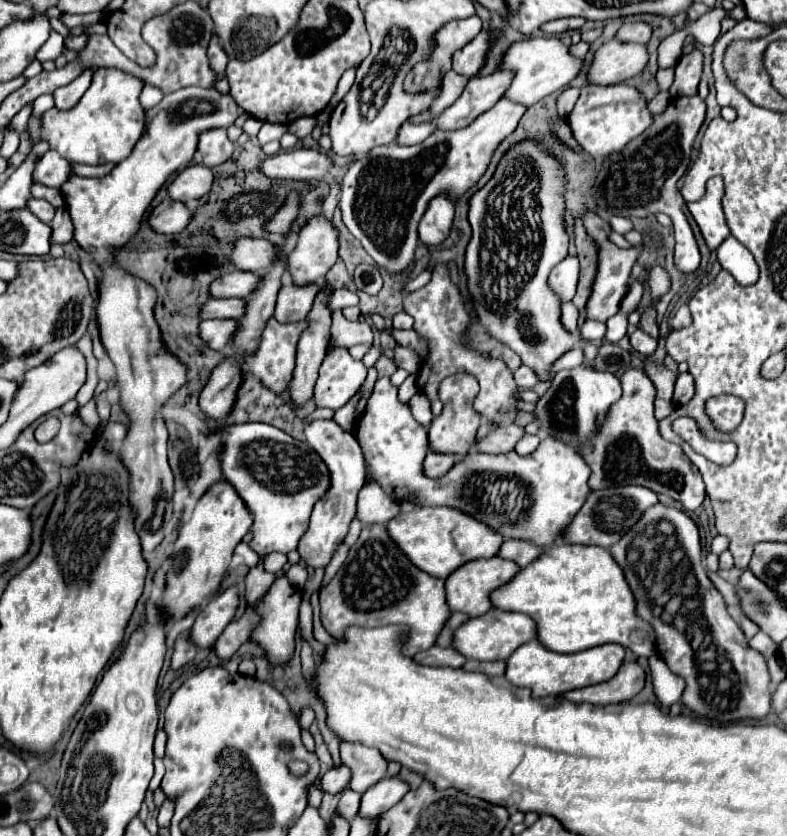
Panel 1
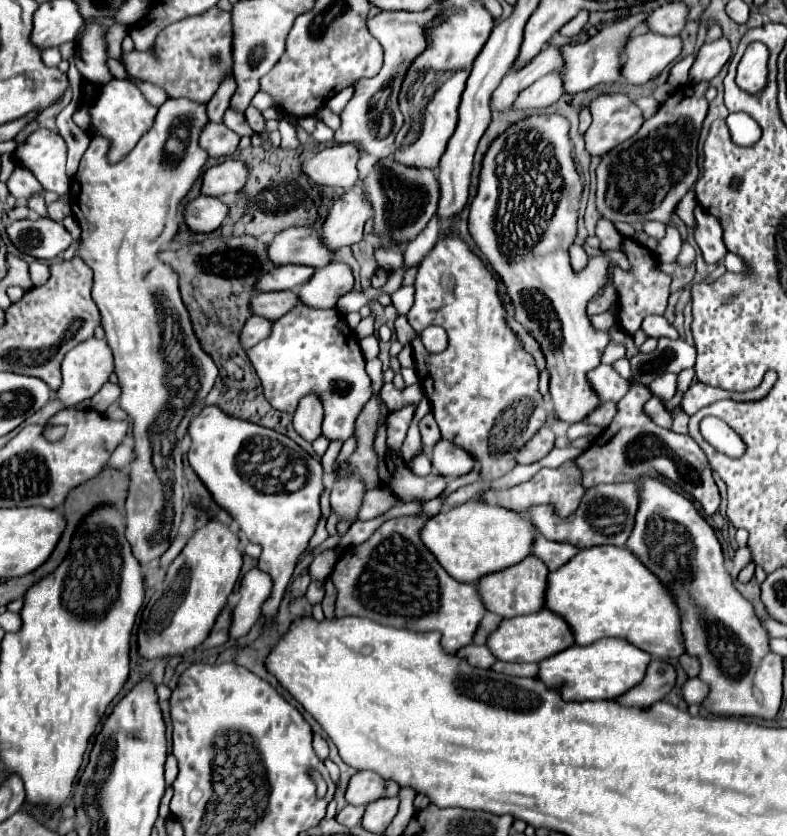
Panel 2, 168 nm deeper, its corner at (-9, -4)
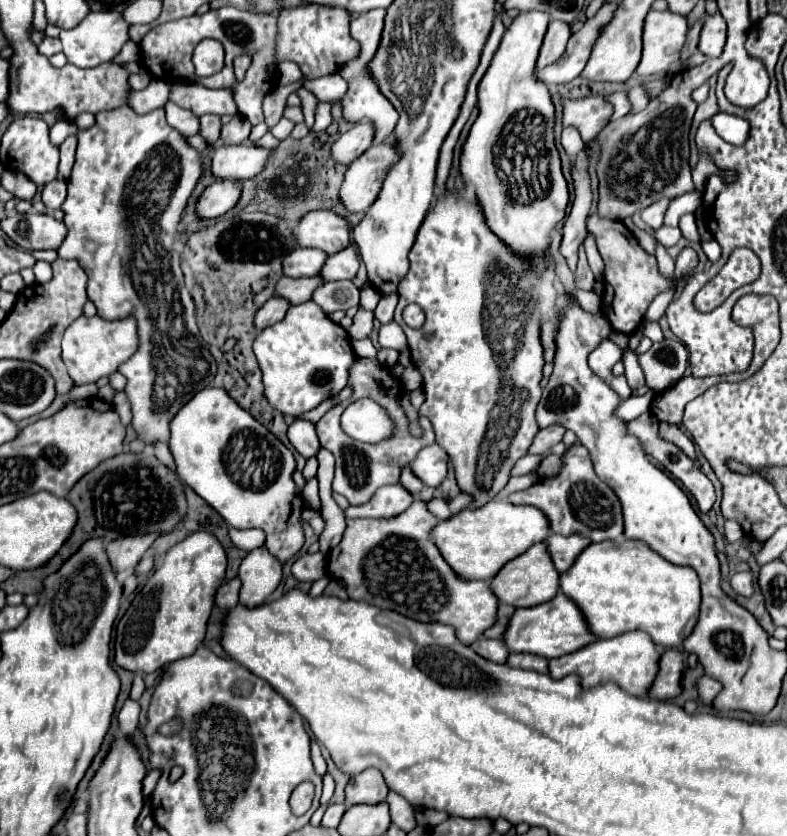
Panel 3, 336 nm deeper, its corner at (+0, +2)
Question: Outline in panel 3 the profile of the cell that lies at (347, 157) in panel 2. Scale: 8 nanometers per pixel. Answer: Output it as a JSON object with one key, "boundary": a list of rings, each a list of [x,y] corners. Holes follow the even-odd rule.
{"boundary":[[[362,120],[352,130],[342,134],[342,138],[338,142],[334,142],[332,156],[340,164],[350,164],[366,148],[370,148],[372,142],[374,142],[374,128],[370,128],[370,124],[366,124],[366,120]]]}

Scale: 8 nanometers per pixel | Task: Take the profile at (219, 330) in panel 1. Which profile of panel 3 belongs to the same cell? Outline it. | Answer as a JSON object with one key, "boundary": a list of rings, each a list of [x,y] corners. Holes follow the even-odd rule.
{"boundary":[[[282,296],[270,298],[270,300],[256,312],[256,318],[254,318],[256,328],[258,328],[258,330],[264,330],[264,328],[268,328],[268,326],[280,322],[280,320],[286,316],[286,312],[288,312],[290,306],[292,306],[292,304],[290,304],[286,298],[282,298]]]}

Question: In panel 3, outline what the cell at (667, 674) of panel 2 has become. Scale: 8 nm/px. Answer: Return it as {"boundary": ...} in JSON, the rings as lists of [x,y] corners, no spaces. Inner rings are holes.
{"boundary":[[[668,648],[662,654],[660,672],[658,672],[658,678],[652,686],[652,690],[648,692],[648,696],[654,698],[654,700],[676,698],[682,692],[682,688],[680,688],[682,672],[684,672],[684,654],[680,650],[670,650]]]}

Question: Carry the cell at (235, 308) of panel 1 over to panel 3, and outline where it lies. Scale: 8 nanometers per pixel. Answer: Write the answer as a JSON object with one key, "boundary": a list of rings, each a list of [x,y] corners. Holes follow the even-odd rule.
{"boundary":[[[304,276],[304,278],[282,278],[276,286],[276,294],[288,298],[292,304],[308,302],[316,288],[324,284],[322,276]]]}

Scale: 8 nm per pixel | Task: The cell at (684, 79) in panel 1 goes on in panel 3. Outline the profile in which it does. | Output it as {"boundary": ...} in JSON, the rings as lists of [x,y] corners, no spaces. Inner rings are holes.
{"boundary":[[[720,12],[706,14],[702,32],[700,32],[700,44],[698,50],[710,58],[716,58],[722,54],[726,42],[726,22]]]}

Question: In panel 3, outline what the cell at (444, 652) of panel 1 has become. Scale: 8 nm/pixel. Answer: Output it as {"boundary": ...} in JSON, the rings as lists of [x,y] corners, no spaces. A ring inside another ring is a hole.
{"boundary":[[[478,638],[474,644],[470,644],[476,654],[480,654],[486,660],[506,664],[506,656],[510,656],[510,650],[502,640],[488,640],[488,638]]]}

